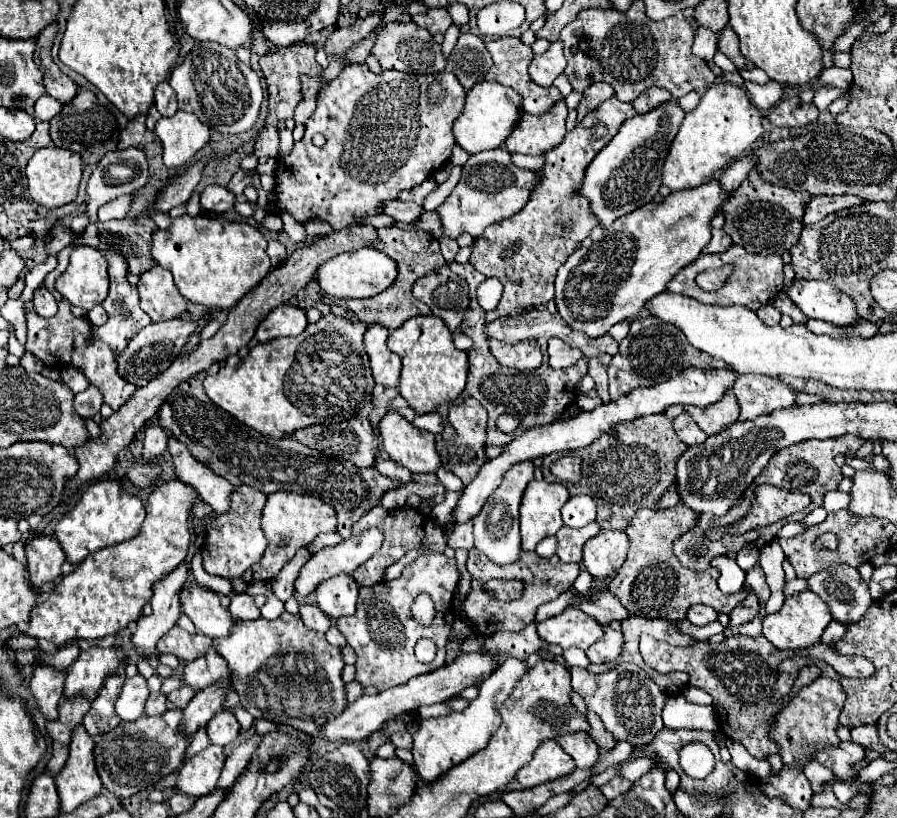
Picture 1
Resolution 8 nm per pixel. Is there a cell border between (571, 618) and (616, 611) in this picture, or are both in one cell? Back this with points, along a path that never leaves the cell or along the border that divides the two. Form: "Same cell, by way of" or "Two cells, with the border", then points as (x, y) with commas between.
Two cells, with the border (574, 605), (575, 608), (580, 609), (587, 616), (602, 624), (602, 626)

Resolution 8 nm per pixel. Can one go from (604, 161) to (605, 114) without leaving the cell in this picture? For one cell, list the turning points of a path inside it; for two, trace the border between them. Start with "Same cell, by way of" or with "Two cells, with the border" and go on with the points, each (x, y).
Two cells, with the border (577, 190), (583, 183), (585, 170), (595, 159), (595, 156), (615, 137), (615, 134), (619, 132), (622, 125), (628, 119), (637, 116), (638, 113)

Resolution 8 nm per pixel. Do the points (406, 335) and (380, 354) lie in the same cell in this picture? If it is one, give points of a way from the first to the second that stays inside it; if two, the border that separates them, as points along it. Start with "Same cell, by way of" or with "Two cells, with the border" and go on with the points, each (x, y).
Two cells, with the border (391, 330), (387, 338), (387, 346), (391, 352), (401, 357), (402, 362), (400, 380), (396, 389)

